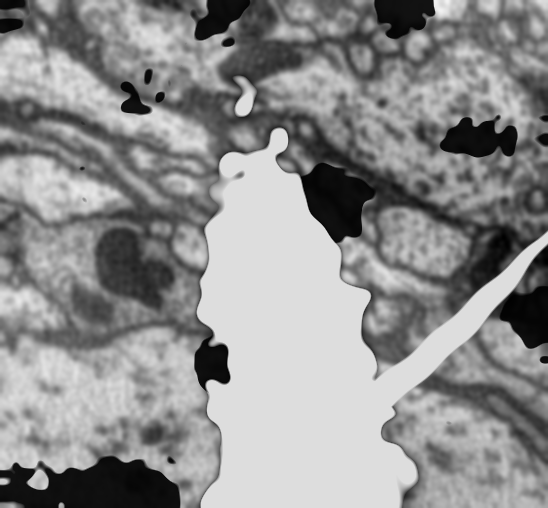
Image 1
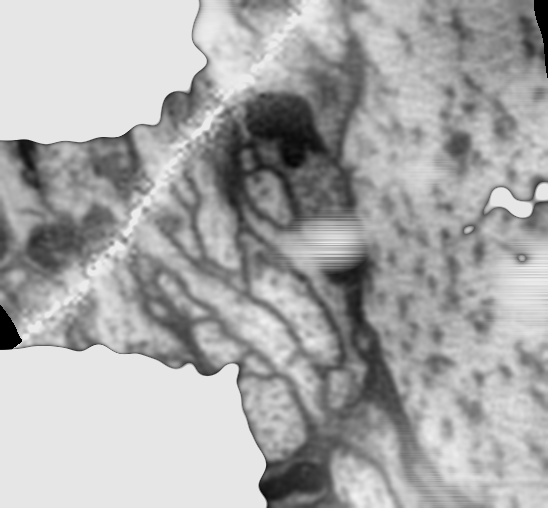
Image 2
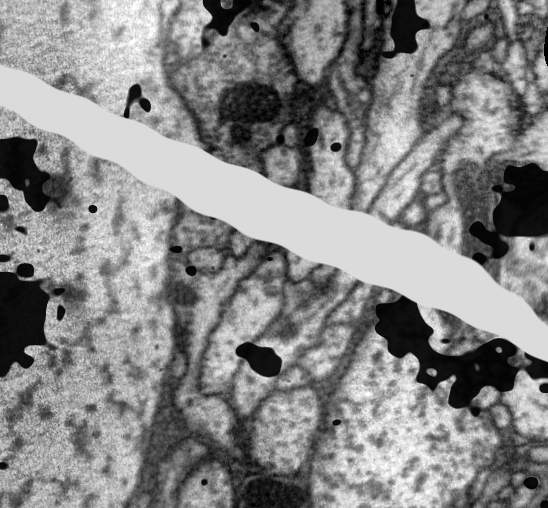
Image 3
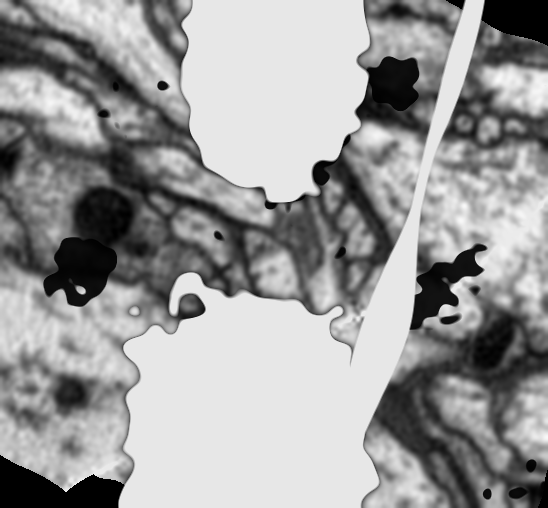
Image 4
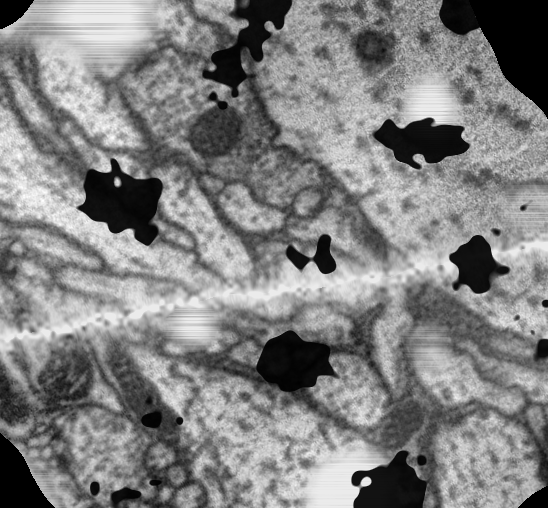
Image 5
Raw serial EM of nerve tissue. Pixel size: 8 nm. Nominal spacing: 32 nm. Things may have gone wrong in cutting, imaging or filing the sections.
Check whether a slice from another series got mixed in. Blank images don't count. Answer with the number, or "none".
none

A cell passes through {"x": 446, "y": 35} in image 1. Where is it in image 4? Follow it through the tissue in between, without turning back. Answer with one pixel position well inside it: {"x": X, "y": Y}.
{"x": 514, "y": 125}

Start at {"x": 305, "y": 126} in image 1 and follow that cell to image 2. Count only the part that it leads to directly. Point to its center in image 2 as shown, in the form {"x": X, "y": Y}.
{"x": 156, "y": 307}

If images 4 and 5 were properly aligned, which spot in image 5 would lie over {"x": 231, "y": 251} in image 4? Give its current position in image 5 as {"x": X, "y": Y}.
{"x": 271, "y": 227}

